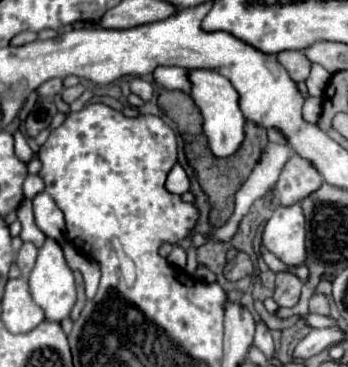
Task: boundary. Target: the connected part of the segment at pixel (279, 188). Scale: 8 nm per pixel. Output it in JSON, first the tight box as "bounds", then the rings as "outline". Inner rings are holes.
{"bounds":[272,156,324,206],"outline":[[[292,156],[280,174],[280,180],[272,188],[274,190],[272,202],[284,206],[300,202],[302,198],[318,190],[322,182],[324,182],[322,176],[310,166],[308,160],[300,156]]]}

